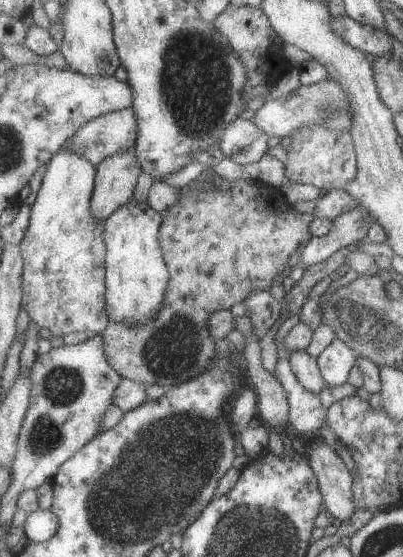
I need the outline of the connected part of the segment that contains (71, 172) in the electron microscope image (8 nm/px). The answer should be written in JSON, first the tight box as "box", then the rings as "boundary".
{"box":[21,146,109,337],"boundary":[[[65,146],[54,156],[46,176],[37,184],[38,197],[32,206],[30,229],[21,244],[26,262],[24,308],[47,334],[63,337],[86,330],[102,333],[109,328],[107,221],[98,219],[92,207],[97,175],[97,165]]]}

